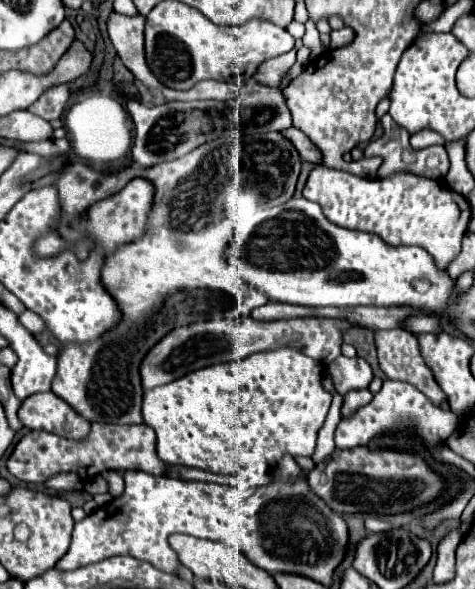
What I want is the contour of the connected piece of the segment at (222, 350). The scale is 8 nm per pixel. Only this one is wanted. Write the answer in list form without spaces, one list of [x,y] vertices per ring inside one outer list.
[[[244,317],[244,323],[236,319],[212,319],[206,323],[194,323],[190,327],[178,327],[170,331],[170,335],[166,335],[166,339],[162,339],[162,343],[158,343],[158,347],[154,347],[154,351],[150,351],[150,355],[146,355],[142,361],[142,385],[144,389],[152,389],[202,367],[242,361],[252,353],[274,351],[280,347],[300,349],[304,355],[328,365],[338,357],[342,333],[350,327],[352,325],[344,319],[328,317],[294,317],[282,321],[254,321]]]

